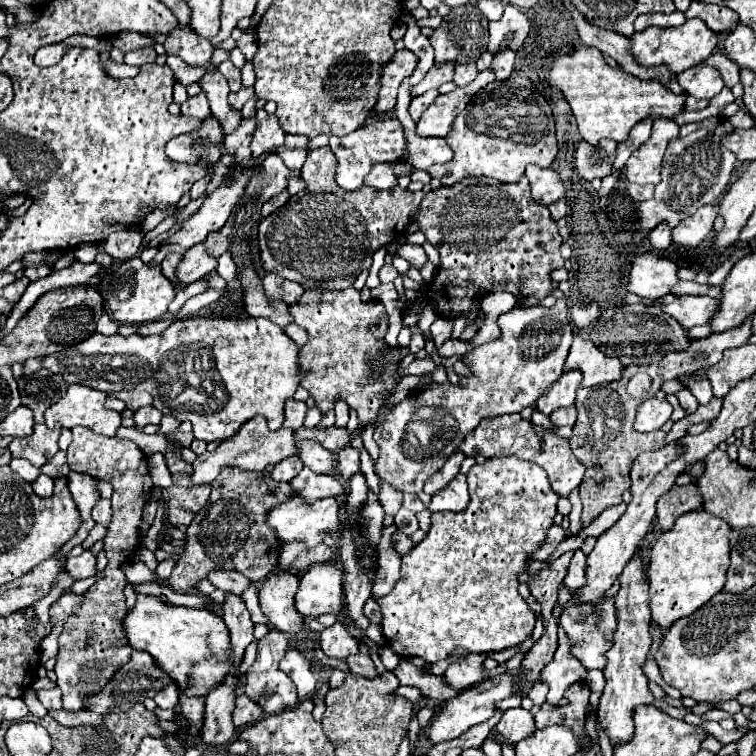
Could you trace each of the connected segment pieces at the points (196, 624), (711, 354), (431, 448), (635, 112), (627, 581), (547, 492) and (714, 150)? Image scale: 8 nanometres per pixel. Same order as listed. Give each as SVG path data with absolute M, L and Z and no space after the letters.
M138 595L136 605L124 617L124 633L136 651L148 651L156 665L162 667L190 697L208 695L220 685L232 665L232 649L228 629L212 611L190 609L164 603L154 595Z
M752 317L744 321L742 325L714 333L706 339L694 339L686 351L668 353L660 363L654 365L628 365L622 371L622 379L600 385L600 387L580 387L576 397L576 409L578 419L574 423L572 435L568 439L570 449L574 457L586 467L584 479L580 483L580 499L584 503L582 511L582 523L584 527L590 525L604 509L610 505L622 503L622 493L630 487L630 465L636 461L636 457L644 451L658 451L664 447L666 433L654 431L654 433L638 433L634 431L634 413L642 401L654 397L654 393L662 387L664 381L676 379L684 373L710 367L722 359L724 349L728 347L740 347L746 345L752 337L750 329Z
M564 297L558 299L556 305L550 309L542 305L514 307L512 311L500 315L498 325L502 329L502 335L496 341L480 345L472 353L464 355L464 363L470 367L472 377L462 377L458 385L446 383L446 385L434 385L432 389L426 391L414 391L380 419L374 431L374 441L378 443L380 449L380 457L374 465L376 475L382 481L390 483L400 493L420 493L424 481L444 465L446 457L456 451L456 447L462 443L466 433L478 427L482 417L520 413L524 407L536 403L536 399L562 375L564 361L574 337L570 322L568 305Z
M582 47L568 55L554 55L548 83L562 91L564 99L572 107L582 139L586 139L590 145L596 145L604 137L622 143L638 121L648 117L672 119L684 109L686 101L684 95L674 95L660 81L644 81L626 73L624 69L612 69L604 61L604 55L590 47Z
M636 555L626 569L622 571L620 591L616 593L616 609L618 609L618 627L614 631L612 647L606 651L606 687L598 703L598 727L606 731L612 745L626 743L634 735L634 707L654 703L654 695L648 689L648 677L644 673L644 661L648 657L652 645L650 633L650 607L648 607L648 581L642 571L642 559Z
M500 457L500 459L488 459L484 465L474 465L470 469L468 477L468 489L470 489L470 503L464 511L460 513L452 513L452 511L438 511L432 513L432 527L426 533L426 537L414 545L414 549L402 557L402 571L400 571L400 579L396 583L396 587L392 589L390 595L378 599L380 607L382 607L382 633L386 643L400 655L400 657L422 657L430 663L436 663L440 659L446 659L454 649L466 649L468 653L492 653L492 651L502 651L508 647L516 647L520 645L534 629L534 613L528 607L526 599L520 597L518 593L518 575L526 571L528 563L532 561L530 553L534 553L536 549L540 549L544 545L546 539L546 531L554 525L554 515L556 515L556 501L558 501L558 493L552 491L552 485L548 481L548 475L542 467L530 463L530 461L522 461L516 457Z
M722 115L716 117L716 127L708 125L708 121L680 127L678 139L668 147L668 167L662 167L662 181L656 185L654 197L642 201L638 207L642 235L634 235L634 243L642 243L644 233L652 231L660 221L676 227L682 219L690 217L690 213L696 213L702 205L714 203L722 195L734 169L732 163L736 161L736 157L732 157L732 153L722 145L722 139L732 131L732 123Z

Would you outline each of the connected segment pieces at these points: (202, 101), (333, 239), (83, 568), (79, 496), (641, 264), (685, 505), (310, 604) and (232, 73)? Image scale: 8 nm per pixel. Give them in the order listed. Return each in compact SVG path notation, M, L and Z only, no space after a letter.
M200 91L194 97L188 97L182 103L182 115L190 115L190 117L198 117L198 119L206 119L210 115L210 107L208 107L208 99L206 95Z
M312 149L302 167L306 189L260 221L258 247L264 273L278 273L282 279L294 279L306 289L318 291L350 287L360 271L372 265L376 249L402 237L424 199L424 191L410 193L398 185L386 191L368 185L360 191L344 191L334 181L334 173L332 149Z
M84 549L80 557L68 557L66 559L66 569L72 579L86 579L96 573L96 555L92 549Z
M70 471L68 475L68 487L70 487L70 493L80 509L80 515L82 515L82 527L76 531L76 535L60 549L58 555L66 555L74 545L82 545L84 539L88 537L90 529L96 525L92 515L90 515L90 509L94 509L94 501L98 501L100 497L100 491L98 491L98 481L94 481L94 477L86 477L82 473L74 473Z
M644 253L634 259L628 291L638 297L664 297L674 285L678 285L678 265L666 257Z
M690 483L690 485L674 485L668 493L664 493L660 499L658 499L658 513L656 513L656 519L660 523L660 527L664 531L668 531L676 517L688 513L688 511L694 511L702 507L702 493L698 489L698 485Z
M312 565L300 579L296 609L304 617L318 617L324 613L340 615L344 609L344 579L346 571L338 565Z
M226 59L222 65L218 65L218 71L228 79L232 91L238 91L242 87L242 83L240 83L240 69L236 69L230 59Z

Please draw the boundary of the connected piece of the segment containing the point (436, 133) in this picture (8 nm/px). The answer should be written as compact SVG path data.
M484 69L478 73L478 77L466 85L466 87L456 87L454 91L440 95L420 117L416 125L416 133L420 137L446 137L454 125L454 119L458 113L464 111L468 101L488 83L496 81L492 69Z

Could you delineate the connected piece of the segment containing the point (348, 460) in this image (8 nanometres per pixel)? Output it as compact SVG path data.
M344 447L338 455L336 455L336 467L338 473L344 481L348 481L354 473L358 473L360 469L360 459L358 459L358 451L354 447Z

